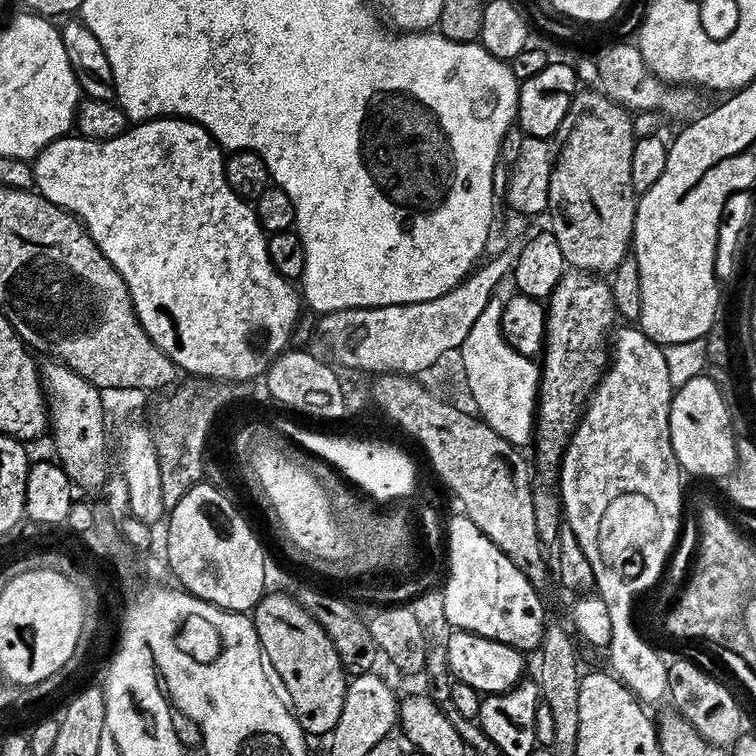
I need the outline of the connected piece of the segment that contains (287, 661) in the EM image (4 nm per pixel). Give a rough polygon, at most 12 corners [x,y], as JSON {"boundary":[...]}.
{"boundary":[[291,595],[254,610],[264,654],[309,737],[331,737],[350,677]]}

